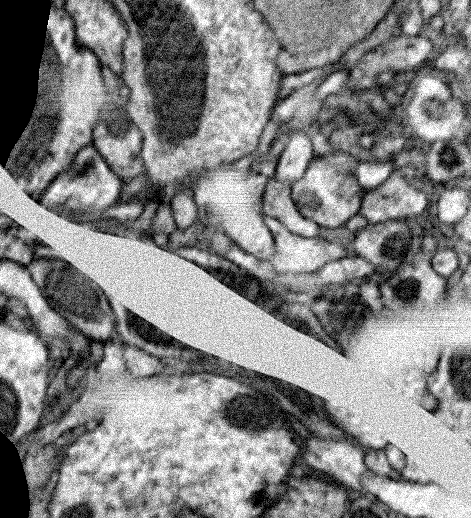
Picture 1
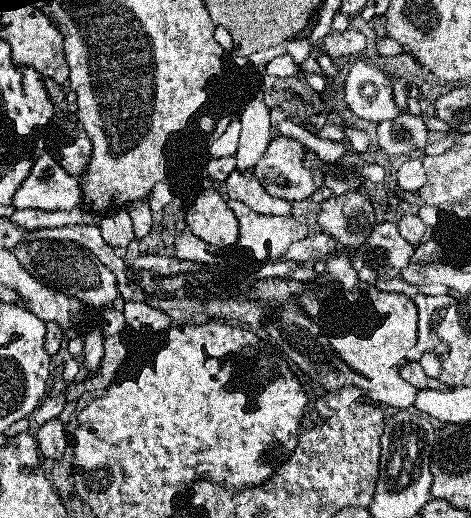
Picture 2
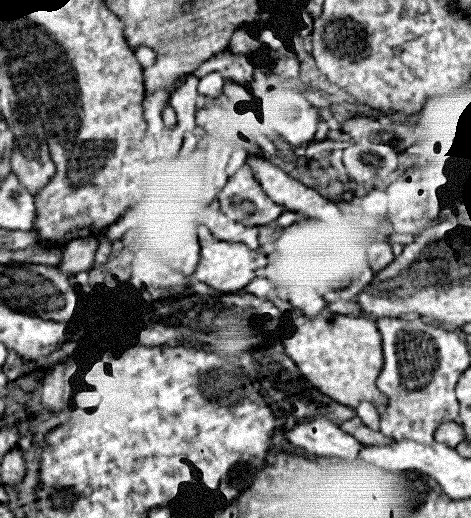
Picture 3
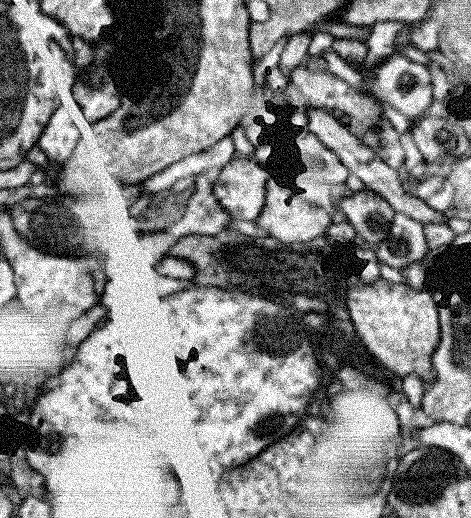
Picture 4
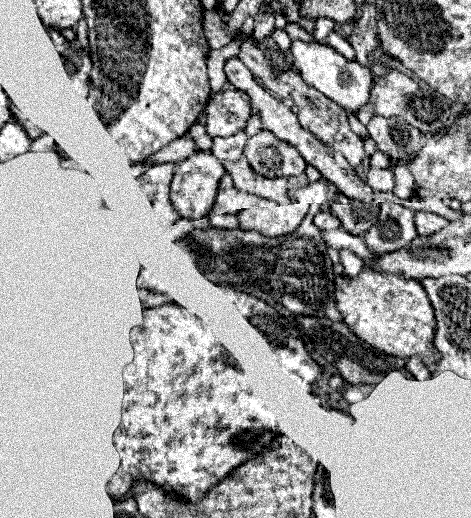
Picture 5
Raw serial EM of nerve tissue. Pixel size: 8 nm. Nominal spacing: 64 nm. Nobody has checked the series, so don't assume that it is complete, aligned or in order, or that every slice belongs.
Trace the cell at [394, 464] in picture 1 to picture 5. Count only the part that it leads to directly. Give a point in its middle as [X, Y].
[415, 366]

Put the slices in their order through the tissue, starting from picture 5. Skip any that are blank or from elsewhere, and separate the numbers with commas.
5, 4, 3, 2, 1

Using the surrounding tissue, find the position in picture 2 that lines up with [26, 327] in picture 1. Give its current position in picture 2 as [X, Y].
[21, 307]

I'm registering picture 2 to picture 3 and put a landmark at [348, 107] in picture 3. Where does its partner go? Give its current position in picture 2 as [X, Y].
[420, 82]

